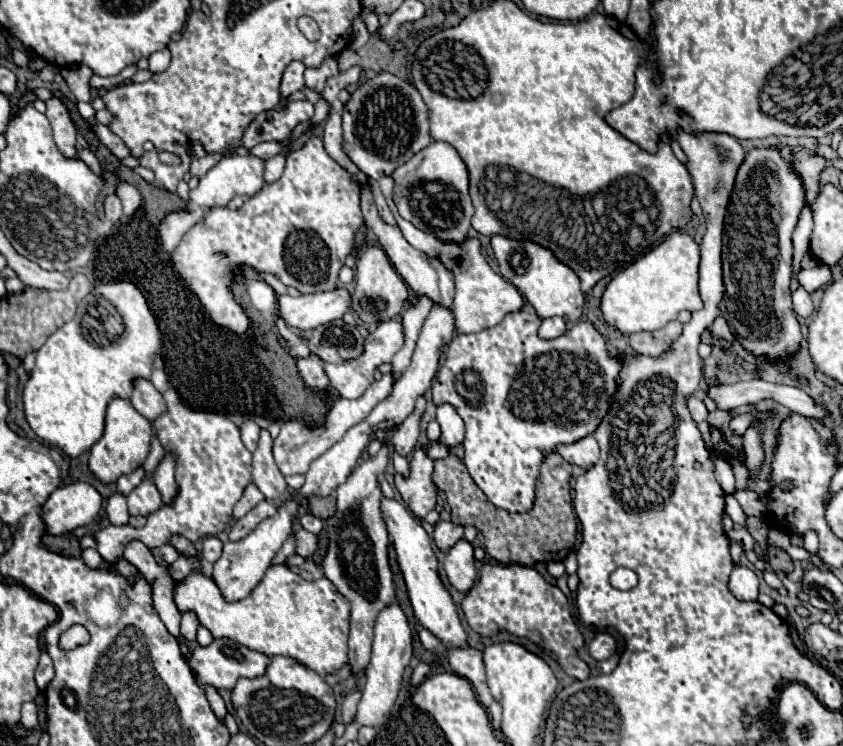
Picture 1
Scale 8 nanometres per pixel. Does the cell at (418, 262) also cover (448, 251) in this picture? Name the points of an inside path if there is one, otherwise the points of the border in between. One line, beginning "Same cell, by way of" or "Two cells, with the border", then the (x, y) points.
Two cells, with the border (399, 228), (409, 241), (409, 244), (412, 244), (417, 250), (425, 252), (429, 258), (439, 260), (447, 270), (453, 273), (455, 291)

